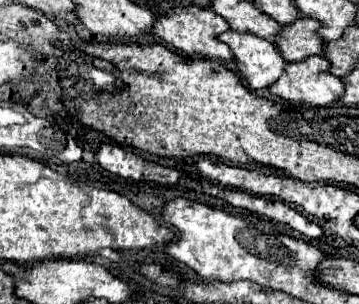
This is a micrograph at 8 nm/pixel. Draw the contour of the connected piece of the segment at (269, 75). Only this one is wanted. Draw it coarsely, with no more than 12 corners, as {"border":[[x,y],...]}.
{"border":[[228,30],[232,48],[252,90],[272,86],[288,64],[272,42]]}

